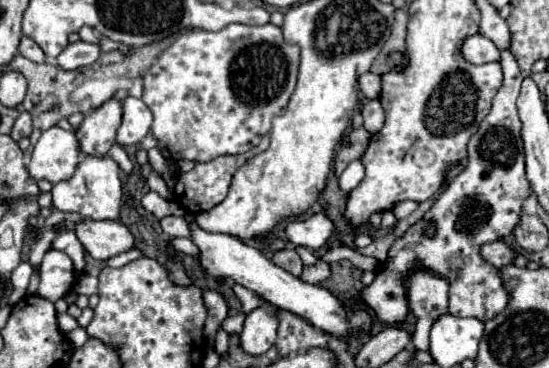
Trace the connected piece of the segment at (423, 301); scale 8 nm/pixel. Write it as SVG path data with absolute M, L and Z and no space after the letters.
M419 268L407 280L407 298L411 312L417 316L411 342L417 350L429 350L431 324L449 312L447 280Z

